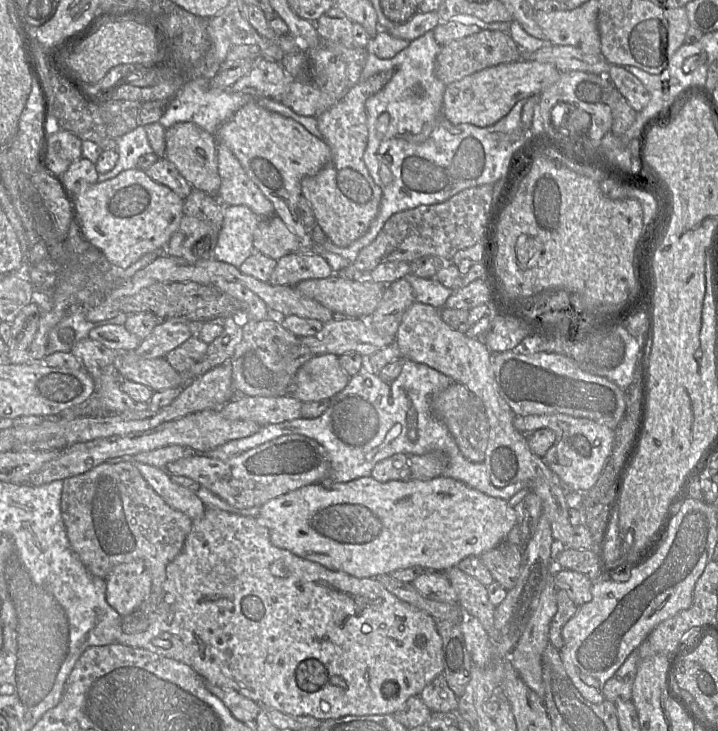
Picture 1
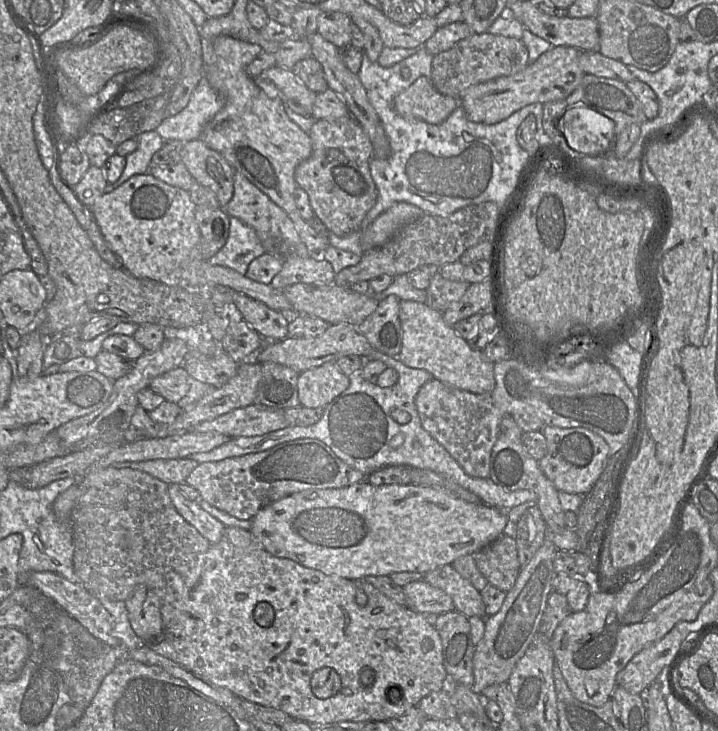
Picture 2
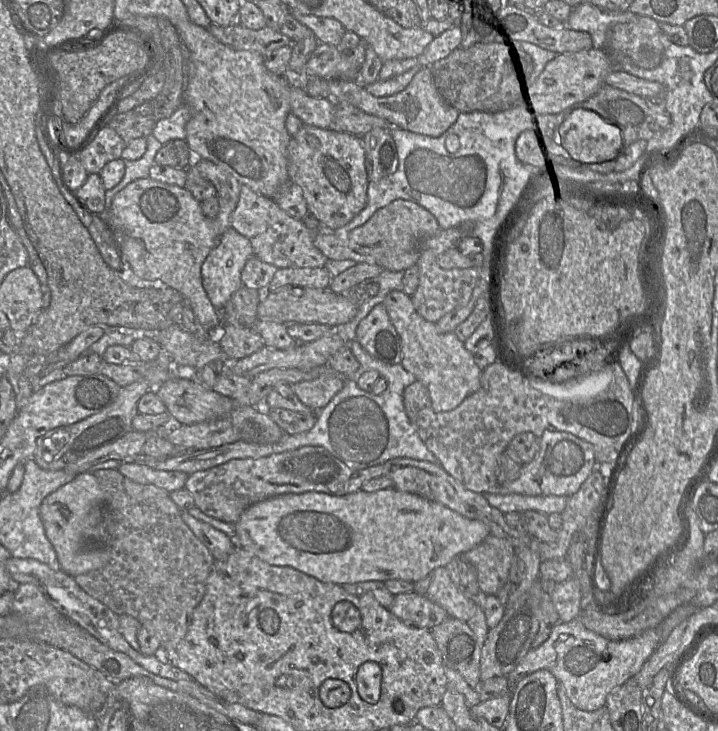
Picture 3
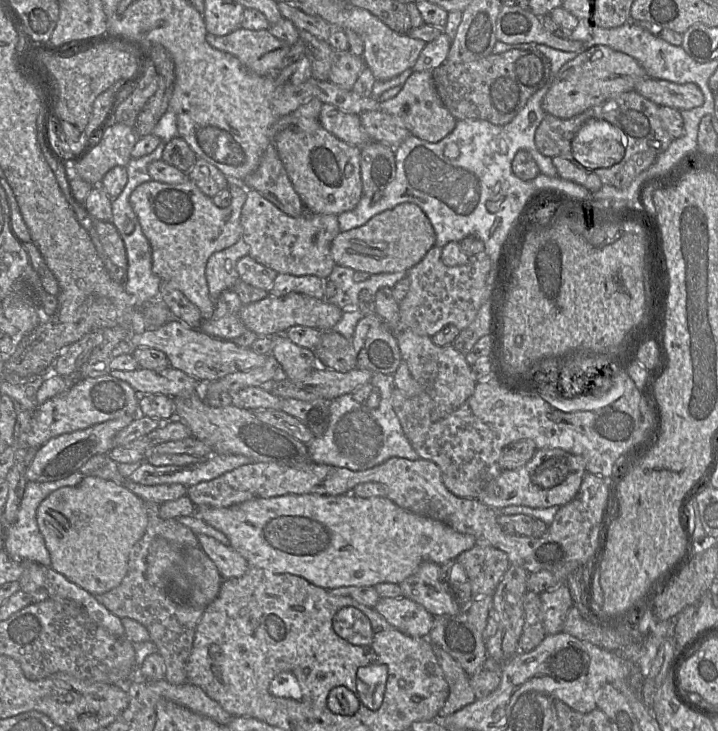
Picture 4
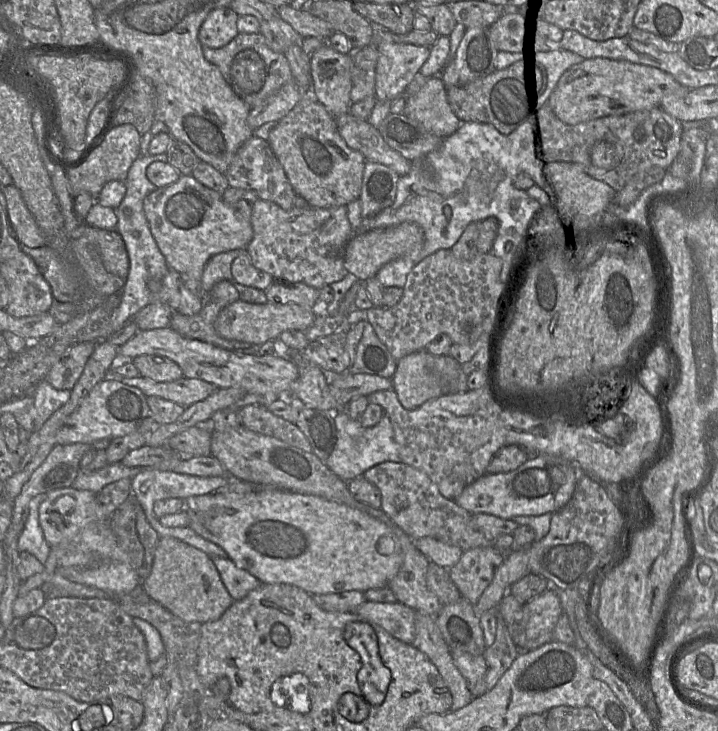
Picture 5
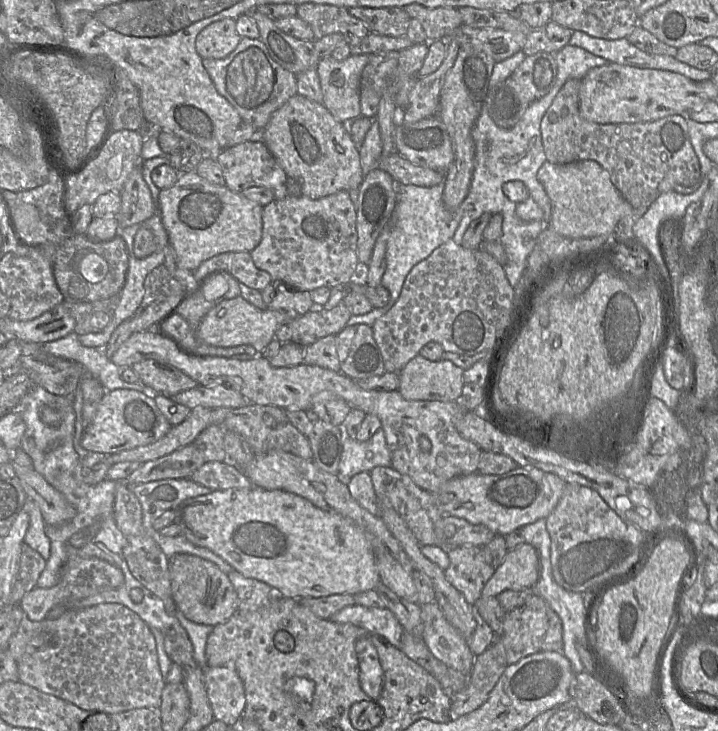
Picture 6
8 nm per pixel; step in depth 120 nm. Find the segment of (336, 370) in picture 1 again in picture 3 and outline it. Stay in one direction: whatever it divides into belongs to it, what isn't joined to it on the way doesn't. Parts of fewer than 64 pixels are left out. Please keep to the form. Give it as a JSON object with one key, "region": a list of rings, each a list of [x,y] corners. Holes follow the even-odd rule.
{"region":[[[325,373],[311,381],[302,381],[292,385],[299,400],[315,412],[323,409],[343,388],[345,378],[338,373]]]}

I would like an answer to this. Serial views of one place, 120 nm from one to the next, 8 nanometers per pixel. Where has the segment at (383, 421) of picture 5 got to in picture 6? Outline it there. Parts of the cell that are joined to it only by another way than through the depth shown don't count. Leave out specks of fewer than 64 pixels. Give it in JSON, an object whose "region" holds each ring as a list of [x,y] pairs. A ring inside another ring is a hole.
{"region":[[[382,428],[364,442],[349,437],[342,431],[342,453],[338,475],[346,484],[360,472],[370,472],[377,466],[391,465],[391,455]]]}

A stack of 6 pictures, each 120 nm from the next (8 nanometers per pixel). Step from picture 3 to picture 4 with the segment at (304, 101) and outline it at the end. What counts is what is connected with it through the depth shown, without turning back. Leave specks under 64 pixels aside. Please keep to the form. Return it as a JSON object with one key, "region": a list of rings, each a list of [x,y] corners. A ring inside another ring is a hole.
{"region":[[[331,104],[322,105],[319,122],[327,132],[349,145],[361,148],[371,141],[361,126],[359,115],[343,112]]]}

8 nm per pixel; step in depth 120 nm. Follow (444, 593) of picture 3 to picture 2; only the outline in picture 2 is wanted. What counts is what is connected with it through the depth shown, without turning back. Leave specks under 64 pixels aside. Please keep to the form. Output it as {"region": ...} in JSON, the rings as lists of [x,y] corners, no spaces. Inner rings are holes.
{"region":[[[452,565],[438,567],[426,573],[423,580],[447,593],[454,602],[455,610],[467,618],[472,616],[486,618],[481,592],[463,578]]]}

